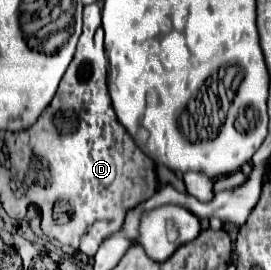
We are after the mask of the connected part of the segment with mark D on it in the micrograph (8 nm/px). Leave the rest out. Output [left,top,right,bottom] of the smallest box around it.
[22,28,154,248]

